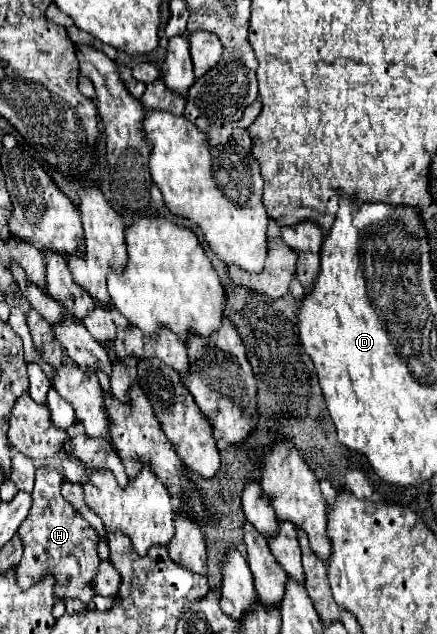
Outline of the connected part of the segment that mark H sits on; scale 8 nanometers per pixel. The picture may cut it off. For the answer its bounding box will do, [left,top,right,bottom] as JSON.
[16,468,98,604]

